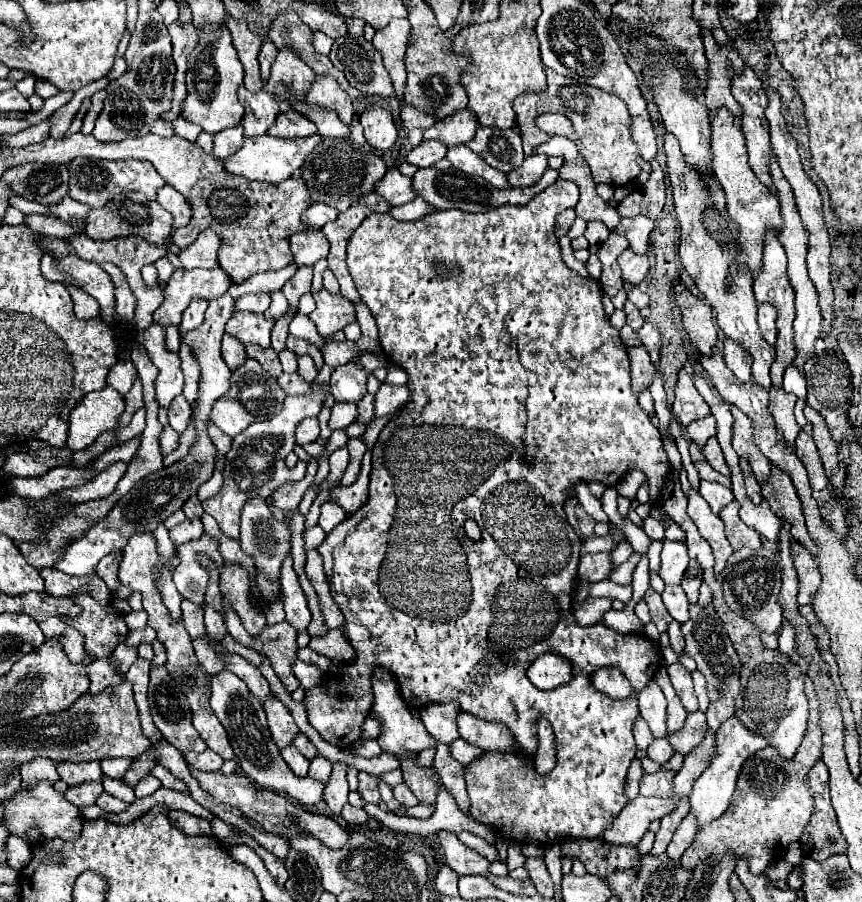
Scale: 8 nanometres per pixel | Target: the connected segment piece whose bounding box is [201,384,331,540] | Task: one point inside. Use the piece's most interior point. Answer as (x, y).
(254, 466)

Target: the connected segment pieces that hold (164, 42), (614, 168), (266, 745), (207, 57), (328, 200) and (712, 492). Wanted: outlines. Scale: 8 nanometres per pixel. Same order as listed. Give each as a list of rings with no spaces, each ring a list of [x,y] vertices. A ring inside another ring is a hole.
[[[157,10],[139,14],[137,28],[131,34],[131,42],[123,58],[127,62],[127,72],[107,86],[109,96],[105,98],[105,106],[93,130],[93,136],[99,142],[125,140],[131,134],[145,136],[151,132],[151,126],[161,118],[161,114],[171,110],[175,62],[171,58],[171,36]],[[127,94],[131,94],[131,98],[125,98]],[[119,96],[121,100],[117,100]]]
[[[547,68],[547,82],[549,82],[547,90],[525,92],[515,98],[513,110],[517,114],[517,128],[523,138],[525,156],[531,156],[533,150],[549,138],[547,134],[539,132],[535,128],[535,116],[543,114],[543,112],[559,112],[571,120],[575,132],[579,134],[579,142],[585,144],[585,146],[577,146],[577,150],[587,160],[593,180],[603,182],[603,184],[611,184],[611,186],[631,184],[641,172],[641,166],[639,166],[641,156],[639,156],[639,150],[631,138],[631,114],[627,110],[627,104],[615,94],[603,92],[595,86],[573,82],[571,78],[559,76],[551,68]]]
[[[227,670],[213,674],[211,676],[211,708],[213,708],[215,716],[219,718],[219,722],[223,724],[223,728],[227,730],[229,742],[233,746],[233,752],[235,752],[245,776],[249,776],[261,788],[285,792],[287,796],[295,798],[303,806],[315,806],[315,804],[323,802],[325,782],[315,780],[311,776],[299,778],[291,772],[287,762],[281,758],[277,744],[271,738],[263,702],[259,698],[255,698],[255,694],[251,694],[251,690],[247,688],[247,684],[241,678],[237,678],[235,674],[231,674]]]
[[[207,26],[201,32],[201,40],[189,56],[187,98],[181,104],[181,116],[199,124],[205,132],[217,134],[237,126],[243,118],[243,106],[237,100],[237,88],[243,84],[243,66],[237,60],[227,26]]]
[[[325,138],[321,144],[309,154],[307,164],[301,168],[301,176],[307,182],[307,188],[311,190],[313,202],[325,202],[329,206],[335,206],[339,212],[347,210],[351,202],[371,194],[377,186],[377,182],[387,172],[387,164],[383,158],[379,158],[369,144],[357,144],[345,138]],[[361,146],[361,148],[355,148]]]
[[[701,480],[699,492],[701,492],[701,496],[707,500],[707,504],[711,506],[711,510],[713,510],[715,514],[719,514],[721,508],[727,506],[727,504],[733,500],[733,492],[731,492],[729,488],[725,488],[723,484],[717,484],[717,482]]]

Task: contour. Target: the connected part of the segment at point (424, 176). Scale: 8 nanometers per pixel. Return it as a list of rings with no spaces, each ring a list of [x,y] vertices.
[[[421,168],[417,170],[417,174],[413,176],[413,186],[417,190],[419,196],[427,198],[427,202],[433,202],[433,206],[437,206],[439,210],[463,210],[463,212],[489,212],[489,210],[495,210],[499,206],[505,206],[505,204],[515,204],[517,200],[515,198],[523,198],[523,200],[529,200],[529,198],[535,198],[539,192],[543,192],[547,186],[551,186],[555,180],[559,178],[557,170],[553,168],[547,168],[543,178],[529,186],[529,188],[511,188],[511,190],[495,190],[491,184],[487,184],[483,178],[479,176],[467,176],[455,168],[447,168],[447,170],[437,170],[437,168]]]

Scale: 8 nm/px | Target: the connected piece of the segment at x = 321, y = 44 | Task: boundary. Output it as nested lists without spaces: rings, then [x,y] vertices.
[[[319,30],[313,32],[313,48],[317,54],[329,54],[331,44],[333,44],[333,38],[329,38],[327,34],[323,34]]]

